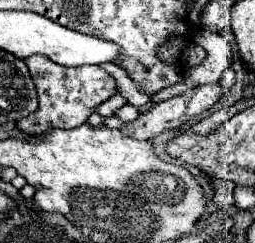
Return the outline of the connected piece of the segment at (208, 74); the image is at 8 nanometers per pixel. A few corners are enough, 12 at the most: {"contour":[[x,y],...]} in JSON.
{"contour":[[203,30],[195,44],[207,50],[199,66],[189,68],[183,82],[153,96],[155,104],[193,86],[215,84],[229,66],[225,38]]}

